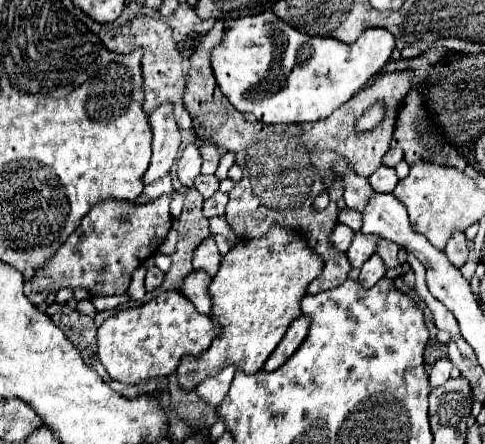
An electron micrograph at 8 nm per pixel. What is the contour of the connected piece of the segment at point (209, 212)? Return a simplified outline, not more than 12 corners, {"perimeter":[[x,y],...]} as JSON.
{"perimeter":[[217,191],[203,203],[205,217],[225,215],[229,195]]}

